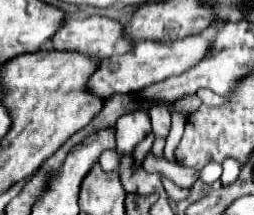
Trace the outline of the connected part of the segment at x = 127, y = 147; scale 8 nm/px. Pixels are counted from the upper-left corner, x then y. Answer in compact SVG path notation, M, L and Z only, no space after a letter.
M137 109L133 113L123 115L115 123L115 129L117 129L117 149L123 153L131 153L133 147L151 133L151 121L147 111Z

